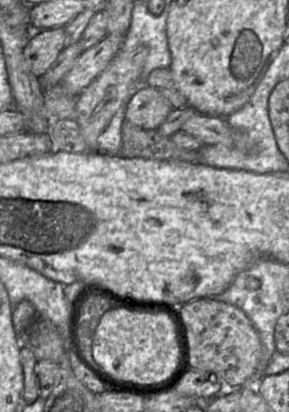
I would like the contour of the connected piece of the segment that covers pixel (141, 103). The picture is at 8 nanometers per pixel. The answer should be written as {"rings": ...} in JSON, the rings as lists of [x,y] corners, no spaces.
{"rings":[[[144,85],[127,102],[125,119],[143,129],[158,129],[172,110],[158,89]]]}

